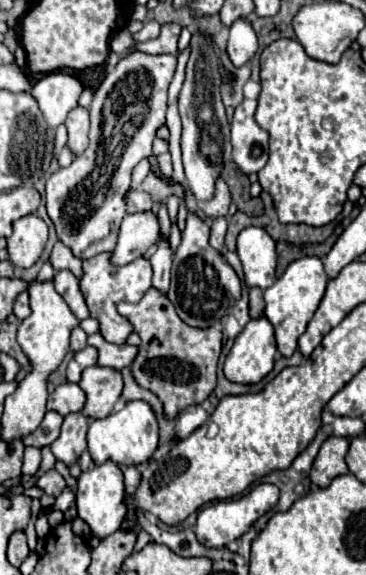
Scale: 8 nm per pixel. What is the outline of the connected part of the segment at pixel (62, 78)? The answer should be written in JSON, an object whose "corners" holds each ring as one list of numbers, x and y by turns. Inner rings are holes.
{"corners":[[52,72,38,80,32,88,32,96,38,100,46,122,56,128,66,120,66,114,78,106,82,84,76,76,64,72]]}

